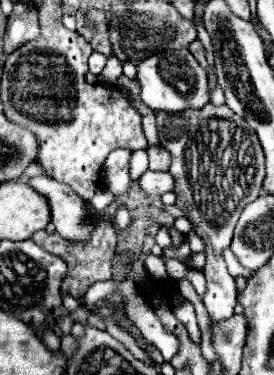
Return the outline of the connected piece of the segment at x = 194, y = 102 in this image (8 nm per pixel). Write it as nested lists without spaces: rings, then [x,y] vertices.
[[[166,50],[162,54],[154,54],[148,60],[138,64],[138,82],[140,82],[140,98],[152,110],[182,114],[188,108],[200,110],[210,100],[208,86],[208,70],[202,68],[196,58],[186,50]]]

